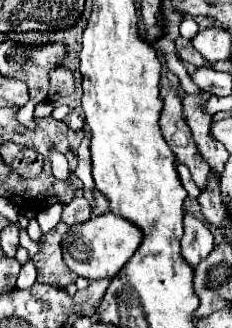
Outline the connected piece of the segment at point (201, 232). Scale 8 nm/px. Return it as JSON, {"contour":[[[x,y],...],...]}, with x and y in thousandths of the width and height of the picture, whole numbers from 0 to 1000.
{"contour":[[[802,655],[802,662],[793,662],[784,759],[776,759],[784,790],[793,790],[819,814],[845,814],[879,784],[905,777],[914,759],[922,759],[914,704],[905,704],[862,668],[836,668],[828,655]]]}

